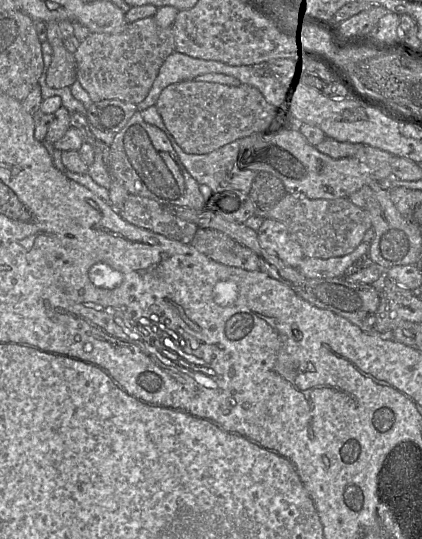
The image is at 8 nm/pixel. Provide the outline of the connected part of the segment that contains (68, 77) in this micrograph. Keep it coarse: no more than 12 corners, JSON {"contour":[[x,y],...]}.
{"contour":[[47,22],[52,60],[46,84],[70,87],[76,80],[74,55],[63,45],[58,22]]}

